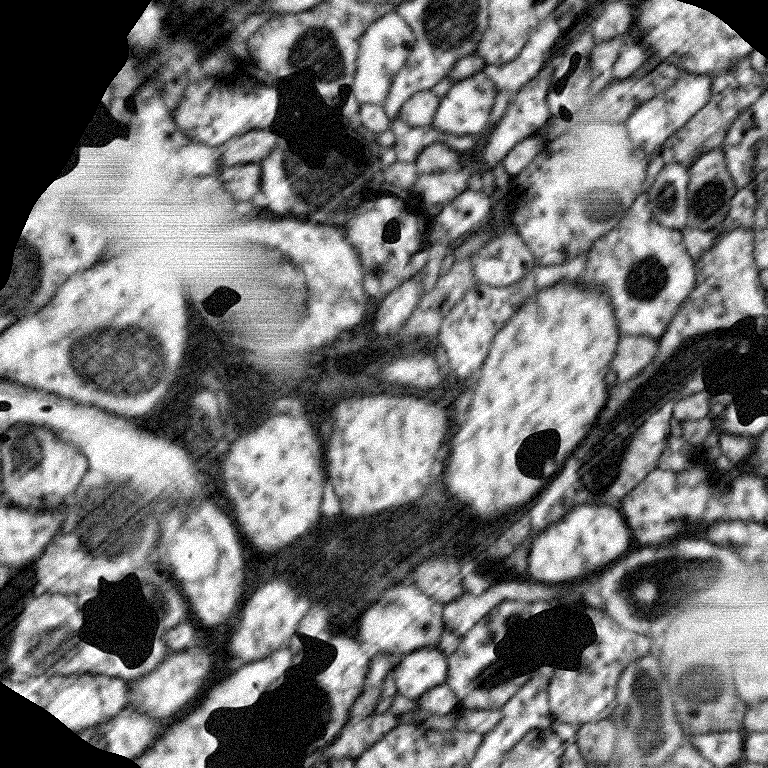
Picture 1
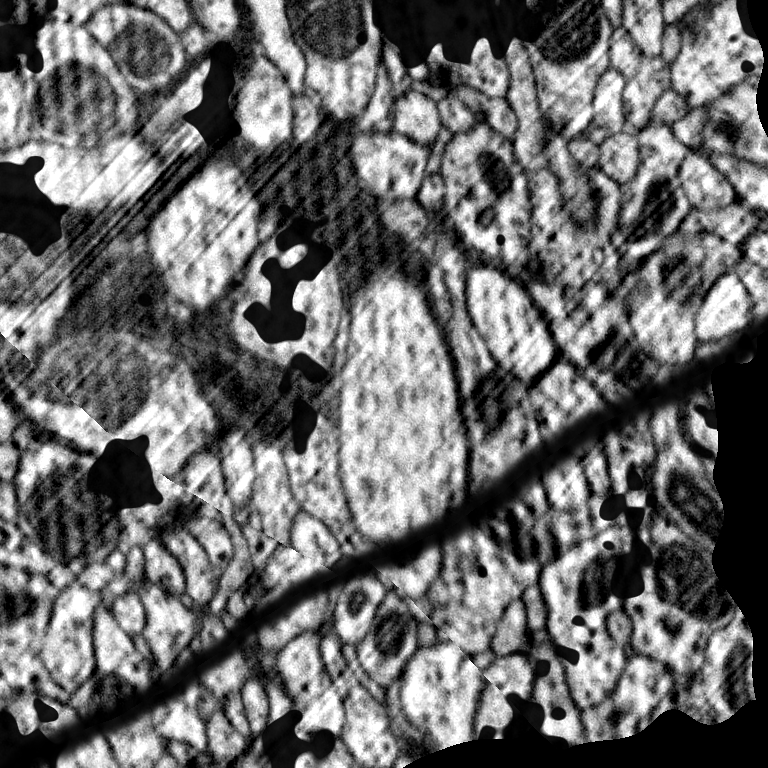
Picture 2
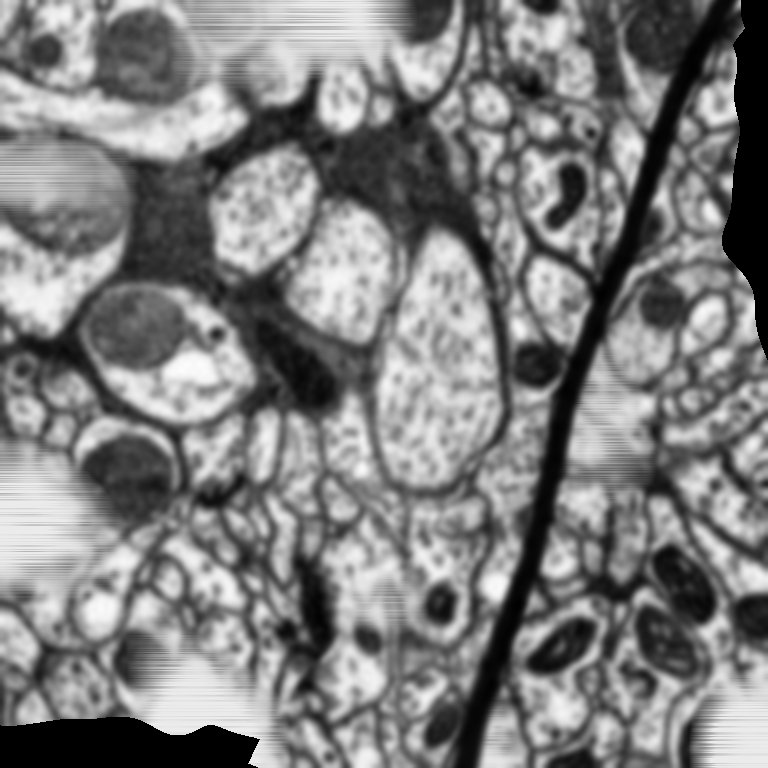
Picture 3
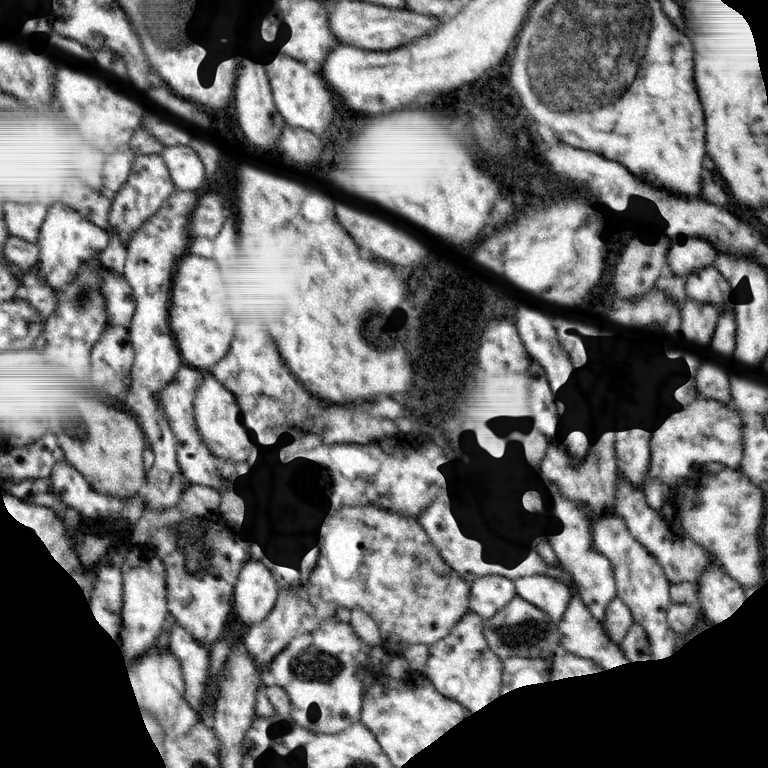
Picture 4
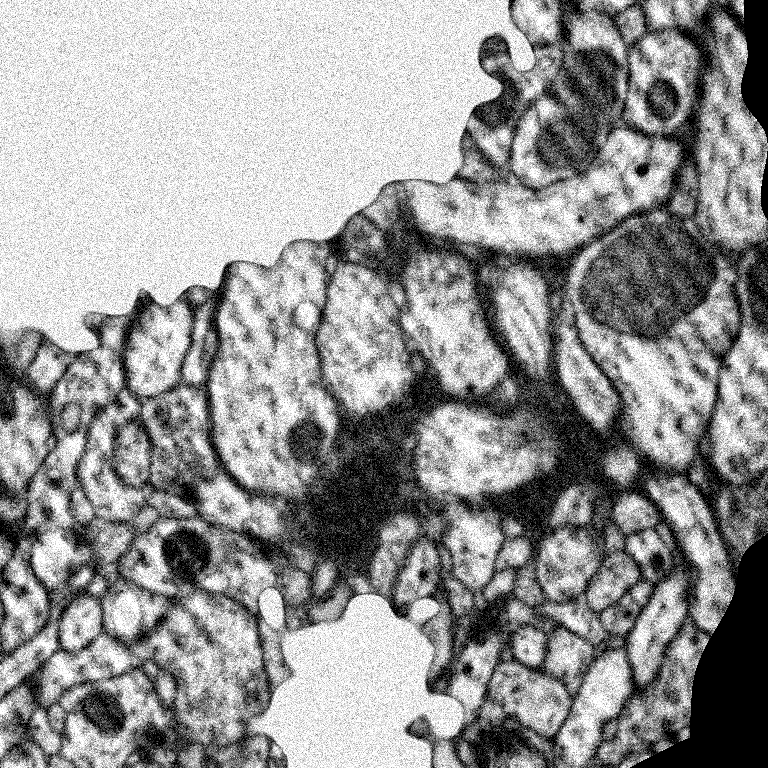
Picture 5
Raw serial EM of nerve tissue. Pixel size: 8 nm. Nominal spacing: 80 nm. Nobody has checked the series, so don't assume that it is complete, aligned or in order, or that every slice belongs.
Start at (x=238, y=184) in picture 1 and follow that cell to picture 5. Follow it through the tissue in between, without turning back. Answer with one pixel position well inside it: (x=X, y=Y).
(x=647, y=548)

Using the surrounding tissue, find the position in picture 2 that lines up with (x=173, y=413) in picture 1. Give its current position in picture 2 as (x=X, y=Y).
(x=77, y=232)

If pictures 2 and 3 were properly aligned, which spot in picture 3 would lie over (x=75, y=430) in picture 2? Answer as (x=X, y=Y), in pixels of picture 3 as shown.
(x=134, y=398)

